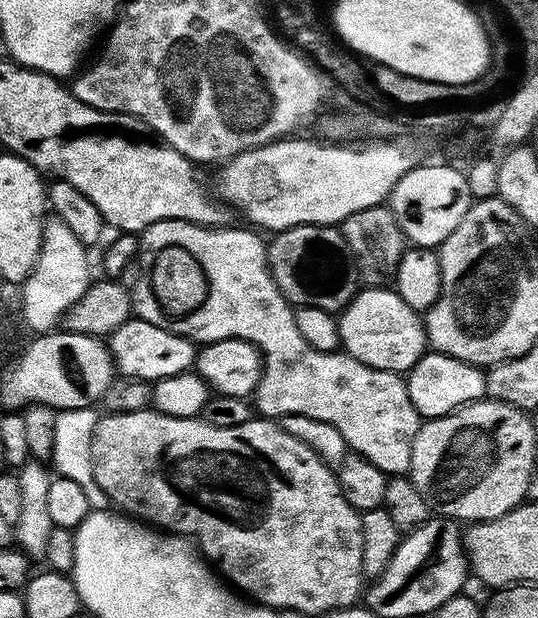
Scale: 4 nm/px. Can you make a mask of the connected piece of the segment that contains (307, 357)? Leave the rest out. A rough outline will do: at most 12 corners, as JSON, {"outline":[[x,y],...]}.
{"outline":[[154,221],[135,318],[260,351],[254,407],[334,425],[389,477],[422,416],[403,374],[319,351],[237,225]]}

